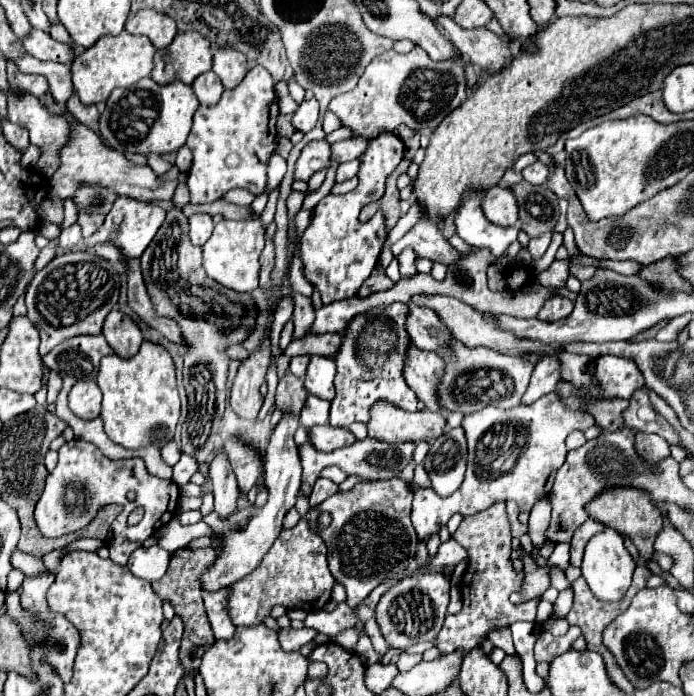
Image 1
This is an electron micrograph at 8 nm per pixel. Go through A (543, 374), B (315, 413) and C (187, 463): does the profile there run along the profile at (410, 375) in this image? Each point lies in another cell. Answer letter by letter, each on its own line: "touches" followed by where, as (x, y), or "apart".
A: apart
B: apart
C: apart

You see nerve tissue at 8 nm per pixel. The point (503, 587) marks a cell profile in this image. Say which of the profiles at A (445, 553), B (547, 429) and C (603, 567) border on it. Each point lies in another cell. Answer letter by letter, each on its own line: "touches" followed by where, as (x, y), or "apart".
A: touches (461, 545)
B: touches (486, 508)
C: apart

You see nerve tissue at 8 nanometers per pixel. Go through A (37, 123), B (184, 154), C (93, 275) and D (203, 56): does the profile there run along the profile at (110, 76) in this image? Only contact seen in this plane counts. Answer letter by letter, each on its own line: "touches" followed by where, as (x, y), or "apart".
A: apart
B: apart
C: apart
D: touches (153, 62)

